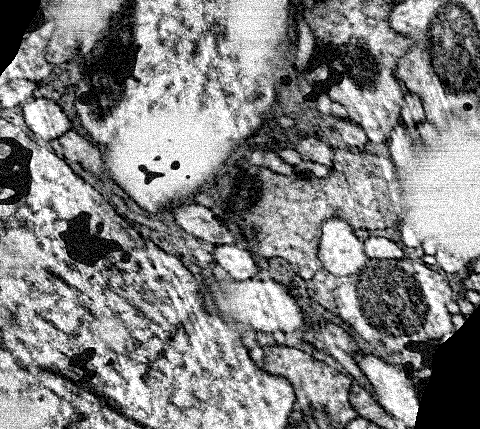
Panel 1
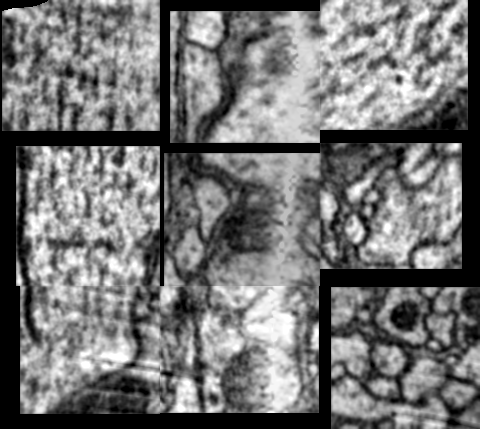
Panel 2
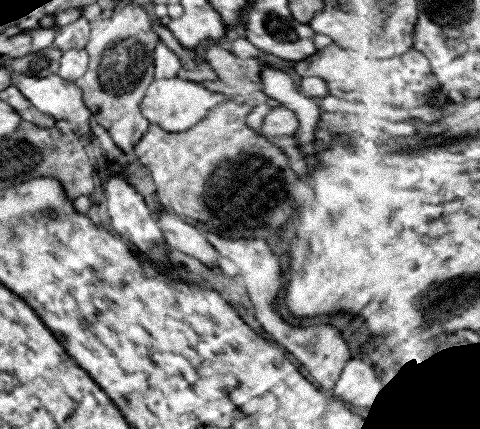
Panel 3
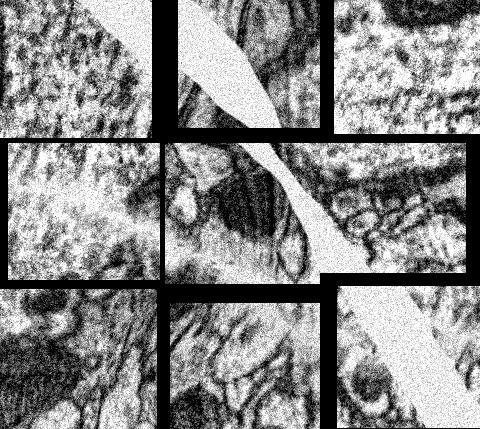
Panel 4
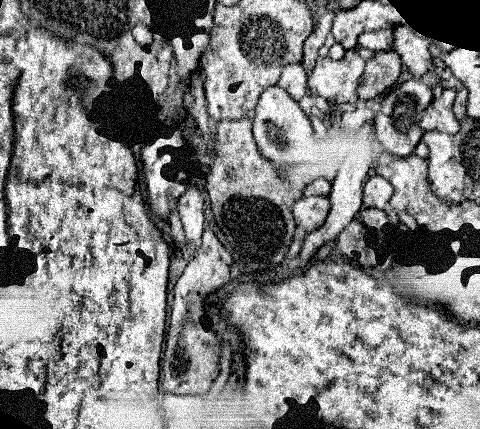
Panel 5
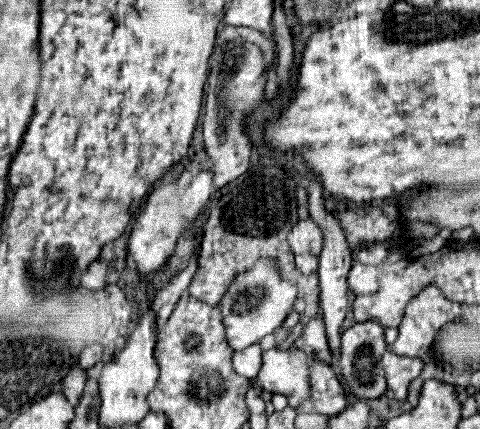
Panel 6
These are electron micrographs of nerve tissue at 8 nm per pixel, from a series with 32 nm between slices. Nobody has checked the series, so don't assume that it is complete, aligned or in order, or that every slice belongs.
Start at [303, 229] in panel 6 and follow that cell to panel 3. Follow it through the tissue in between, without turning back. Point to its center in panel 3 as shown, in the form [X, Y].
[282, 124]

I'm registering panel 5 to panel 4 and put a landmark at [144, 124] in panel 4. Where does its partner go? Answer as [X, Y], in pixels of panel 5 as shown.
[157, 295]

